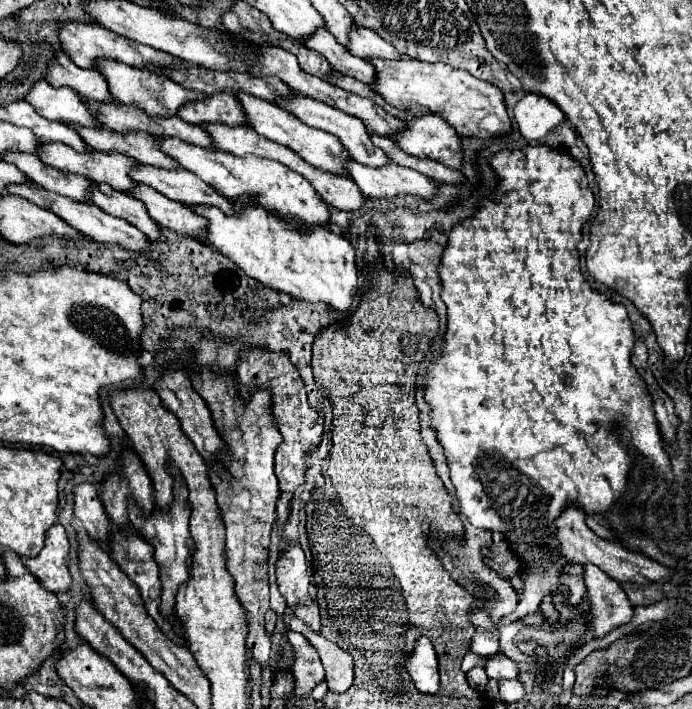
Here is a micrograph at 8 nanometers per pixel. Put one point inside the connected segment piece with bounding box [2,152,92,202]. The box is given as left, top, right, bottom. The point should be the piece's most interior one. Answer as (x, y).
(76, 187)

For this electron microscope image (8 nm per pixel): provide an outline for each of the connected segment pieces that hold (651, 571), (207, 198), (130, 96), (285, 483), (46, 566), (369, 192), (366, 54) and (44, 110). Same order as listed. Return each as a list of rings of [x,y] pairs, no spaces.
[[[570,504],[568,508],[564,508],[564,512],[556,518],[556,538],[560,542],[560,554],[570,560],[570,562],[578,562],[578,564],[596,564],[600,570],[604,570],[610,578],[614,578],[616,582],[634,582],[634,584],[650,584],[650,582],[656,582],[660,578],[666,578],[668,576],[668,570],[642,556],[642,554],[636,554],[636,552],[628,552],[624,550],[620,544],[616,542],[608,542],[608,540],[602,540],[598,538],[584,522],[584,512],[580,508],[576,508],[574,504]]]
[[[136,162],[136,168],[130,172],[132,180],[142,182],[158,190],[170,200],[182,202],[182,204],[206,204],[206,206],[216,206],[226,214],[232,214],[232,204],[228,198],[218,194],[212,186],[208,186],[204,180],[200,180],[196,174],[184,170],[184,168],[156,168],[148,164]]]
[[[104,60],[104,64],[100,64],[100,74],[108,82],[108,90],[114,98],[124,104],[138,104],[150,116],[176,116],[182,104],[202,98],[198,92],[188,92],[188,88],[176,84],[166,76],[156,76],[156,72],[144,72],[142,68],[128,68],[128,64],[116,64],[116,60]]]
[[[244,348],[238,366],[236,378],[240,384],[240,392],[246,398],[250,388],[270,388],[272,390],[272,412],[278,422],[278,430],[282,434],[282,444],[276,448],[274,456],[274,472],[280,482],[280,502],[278,506],[278,524],[282,526],[288,518],[290,498],[296,486],[304,484],[304,470],[306,470],[306,456],[320,444],[324,416],[308,402],[308,392],[304,388],[302,376],[298,368],[290,362],[288,352],[270,352],[266,348]]]
[[[56,522],[46,532],[46,544],[36,558],[26,558],[28,572],[50,592],[66,592],[70,588],[70,572],[64,560],[68,560],[70,542],[64,528]]]
[[[350,158],[346,168],[350,180],[356,182],[364,196],[392,198],[396,194],[414,194],[424,200],[436,196],[434,180],[428,180],[428,176],[398,164],[386,164],[384,168],[368,168],[366,164],[356,164],[356,160]]]
[[[352,28],[348,32],[348,52],[352,52],[358,58],[370,60],[370,58],[388,58],[388,60],[400,60],[406,56],[400,56],[392,44],[386,40],[380,40],[380,36],[368,28]]]
[[[38,80],[34,88],[30,88],[26,102],[30,102],[34,110],[48,120],[100,128],[100,122],[88,112],[84,102],[76,92],[72,92],[72,88],[54,88],[46,84],[46,80]]]

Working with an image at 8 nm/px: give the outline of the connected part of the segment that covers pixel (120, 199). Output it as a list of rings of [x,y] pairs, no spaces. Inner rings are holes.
[[[96,184],[92,190],[92,202],[100,206],[104,212],[128,220],[128,224],[136,226],[140,232],[148,236],[148,240],[156,240],[160,236],[160,226],[148,216],[144,204],[124,192],[110,188],[108,184]]]

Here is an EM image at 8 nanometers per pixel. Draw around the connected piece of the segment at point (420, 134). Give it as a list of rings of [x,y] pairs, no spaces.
[[[420,114],[404,118],[404,124],[408,124],[408,132],[392,138],[404,152],[420,158],[434,158],[448,168],[460,168],[460,136],[448,128],[448,122],[440,116]]]

